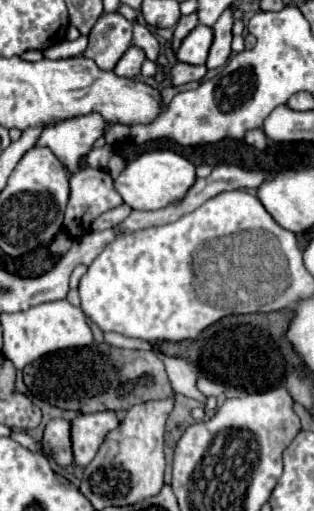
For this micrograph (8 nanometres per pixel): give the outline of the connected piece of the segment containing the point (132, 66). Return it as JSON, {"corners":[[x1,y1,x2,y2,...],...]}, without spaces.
{"corners":[[130,47,122,57,120,61,116,63,114,67,114,73,120,75,120,77,136,77,140,73,140,67,142,67,142,61,146,59,146,55,142,53,142,49,138,47]]}

